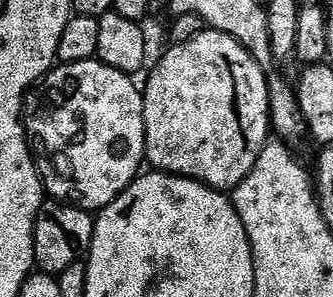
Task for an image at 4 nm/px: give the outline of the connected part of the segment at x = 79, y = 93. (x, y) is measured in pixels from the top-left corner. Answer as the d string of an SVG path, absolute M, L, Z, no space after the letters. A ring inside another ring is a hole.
M95 59L93 61L72 63L71 65L59 64L57 67L51 69L42 78L37 88L33 90L32 96L24 105L26 136L31 146L33 146L34 160L38 167L38 173L42 177L45 192L53 200L61 201L68 205L75 205L78 209L101 211L108 208L133 183L134 178L139 176L140 170L143 168L141 165L144 165L146 155L146 124L144 123L144 93L139 86L138 89L134 86L134 81L135 78L133 76L116 71L112 67L105 65L104 62Z

